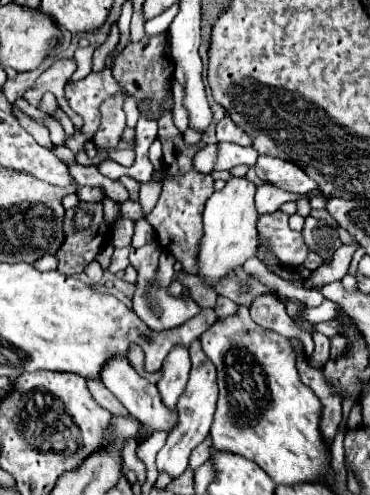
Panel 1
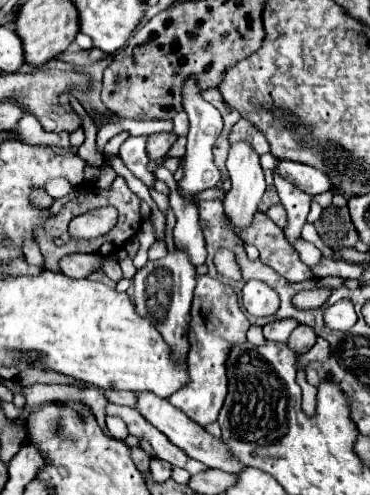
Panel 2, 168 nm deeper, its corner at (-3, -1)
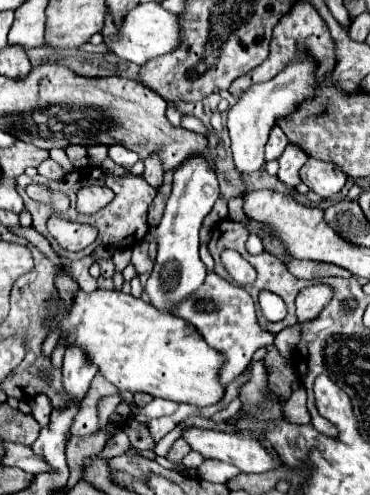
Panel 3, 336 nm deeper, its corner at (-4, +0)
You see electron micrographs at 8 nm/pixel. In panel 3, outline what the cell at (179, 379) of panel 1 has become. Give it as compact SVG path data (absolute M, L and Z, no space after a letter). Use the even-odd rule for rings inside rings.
M194 155L188 159L188 163L182 163L174 171L174 185L172 195L166 203L164 217L160 225L152 231L158 239L158 255L156 265L144 285L144 291L148 293L152 305L162 313L172 313L172 307L178 307L192 291L196 291L206 277L206 267L198 257L198 231L202 225L202 219L210 213L214 201L220 195L216 169L208 161L206 155Z

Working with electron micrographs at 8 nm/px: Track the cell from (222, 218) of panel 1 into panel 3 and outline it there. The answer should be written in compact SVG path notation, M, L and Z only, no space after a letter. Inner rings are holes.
M300 53L284 71L280 71L274 79L266 83L256 83L244 91L240 101L230 107L228 113L228 131L232 139L232 155L234 155L234 167L246 177L254 171L258 171L266 159L264 159L264 145L268 141L268 133L274 127L276 119L282 115L288 115L298 107L298 103L306 101L308 95L314 91L314 71L316 63L312 57Z

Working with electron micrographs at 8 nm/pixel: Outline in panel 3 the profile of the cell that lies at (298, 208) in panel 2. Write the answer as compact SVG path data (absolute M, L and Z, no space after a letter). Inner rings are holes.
M288 145L288 147L284 149L284 153L280 155L280 159L278 159L278 163L280 163L278 179L280 179L282 183L286 183L288 187L296 189L298 183L300 183L298 171L300 171L300 167L302 167L306 161L308 161L308 155L306 155L304 151L300 151L300 149L294 147L294 145Z

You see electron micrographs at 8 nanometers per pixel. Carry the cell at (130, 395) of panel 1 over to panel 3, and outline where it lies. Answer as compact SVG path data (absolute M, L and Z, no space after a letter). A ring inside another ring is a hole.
M184 427L182 439L202 457L226 461L244 473L264 473L282 465L282 461L272 457L260 441L240 439L238 435L226 431Z

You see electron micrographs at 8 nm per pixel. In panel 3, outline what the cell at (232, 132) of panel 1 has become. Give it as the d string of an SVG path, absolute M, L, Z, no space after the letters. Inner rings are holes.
M272 127L268 143L266 143L266 161L278 159L282 155L282 151L284 151L286 145L288 145L288 139L286 139L284 131L280 127Z

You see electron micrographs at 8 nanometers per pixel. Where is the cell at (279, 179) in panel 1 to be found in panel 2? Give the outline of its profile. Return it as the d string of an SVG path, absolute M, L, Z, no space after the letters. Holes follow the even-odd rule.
M281 160L277 166L277 172L281 176L285 176L287 180L291 180L297 188L301 188L303 192L315 196L315 194L323 194L331 188L331 180L327 174L323 174L319 168L309 166L309 164L301 164L301 162L285 162Z

